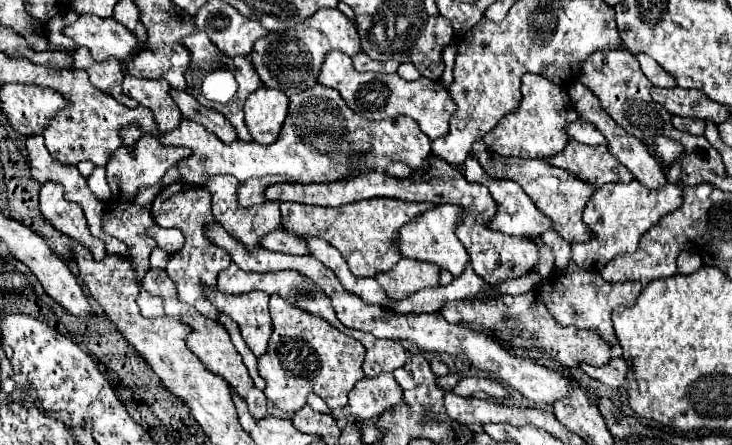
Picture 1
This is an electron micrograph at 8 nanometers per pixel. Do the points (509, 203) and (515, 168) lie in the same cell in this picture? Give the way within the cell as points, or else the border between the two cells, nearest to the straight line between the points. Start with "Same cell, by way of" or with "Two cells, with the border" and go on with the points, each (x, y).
Two cells, with the border (477, 158), (482, 168), (488, 173), (488, 176), (517, 182), (547, 217)

